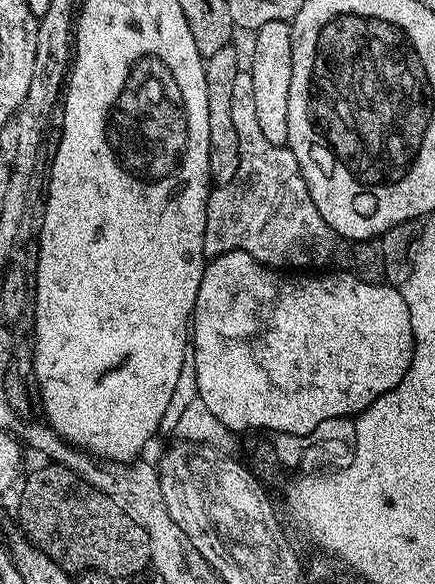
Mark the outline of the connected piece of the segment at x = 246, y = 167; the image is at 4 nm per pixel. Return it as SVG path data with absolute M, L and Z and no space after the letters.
M242 71L234 75L230 111L234 119L234 131L238 131L238 175L234 175L230 183L215 186L208 194L205 258L211 259L226 251L246 251L246 255L277 271L324 271L329 267L339 266L336 264L346 257L345 238L339 237L330 223L326 223L326 219L318 215L318 207L314 207L314 199L310 199L306 179L291 149L270 143L263 137L256 117L254 79L251 72Z

